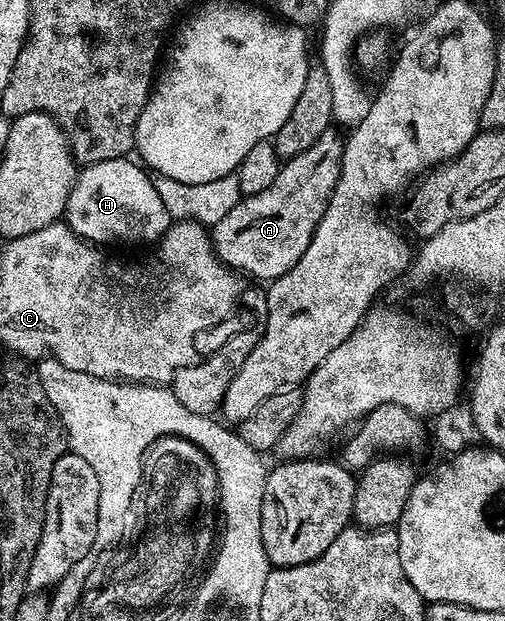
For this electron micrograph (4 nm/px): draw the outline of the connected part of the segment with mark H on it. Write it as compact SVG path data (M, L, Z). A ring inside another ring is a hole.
M127 157L105 159L78 170L69 191L65 224L80 241L90 241L96 247L147 245L150 241L158 242L173 224L165 203L161 203L161 195L157 195L152 174L142 164L132 161Z

